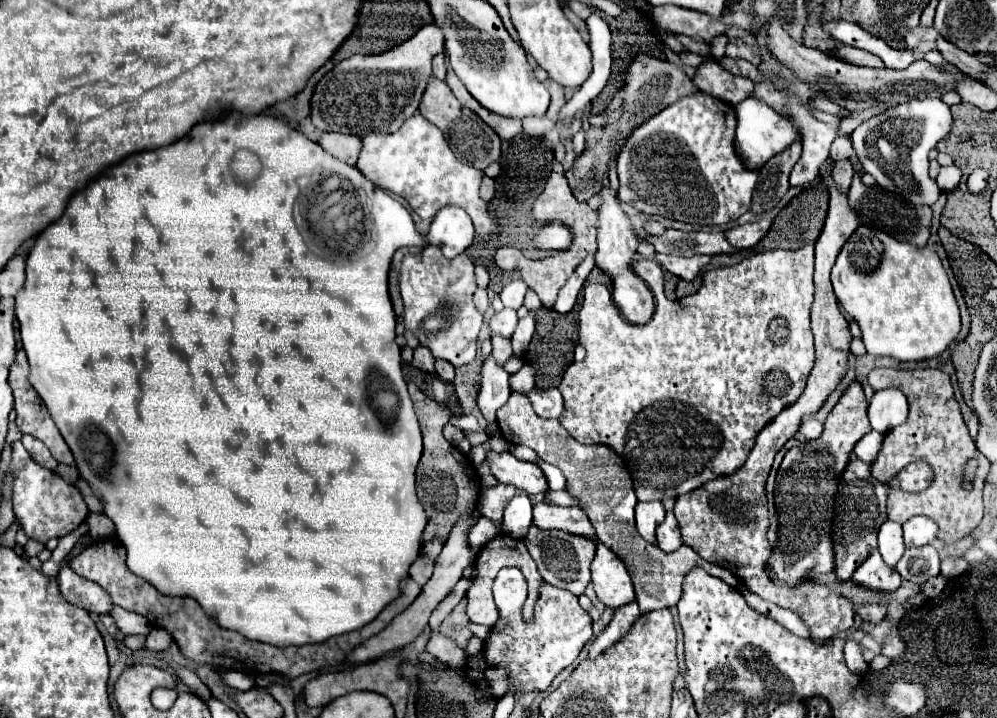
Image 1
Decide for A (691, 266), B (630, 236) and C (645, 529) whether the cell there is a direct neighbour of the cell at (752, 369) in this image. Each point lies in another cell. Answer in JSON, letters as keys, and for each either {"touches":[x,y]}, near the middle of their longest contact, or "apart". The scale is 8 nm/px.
{"A":{"touches":[659,263]},"B":{"touches":[649,290]},"C":{"touches":[650,500]}}

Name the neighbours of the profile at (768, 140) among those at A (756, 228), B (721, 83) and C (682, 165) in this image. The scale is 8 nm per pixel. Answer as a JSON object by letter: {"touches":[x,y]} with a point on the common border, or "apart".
{"A":"apart","B":{"touches":[742,100]},"C":{"touches":[735,147]}}

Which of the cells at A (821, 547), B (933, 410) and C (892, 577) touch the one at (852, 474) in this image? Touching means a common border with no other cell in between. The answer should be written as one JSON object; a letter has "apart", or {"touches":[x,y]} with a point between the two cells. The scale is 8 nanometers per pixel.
{"A":{"touches":[837,490]},"B":{"touches":[885,486]},"C":{"touches":[862,562]}}

